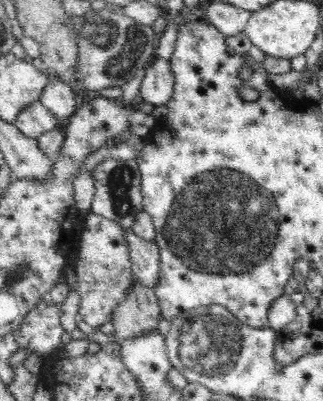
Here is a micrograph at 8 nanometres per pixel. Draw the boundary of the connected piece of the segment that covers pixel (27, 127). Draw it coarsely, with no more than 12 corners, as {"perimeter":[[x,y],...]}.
{"perimeter":[[39,102],[19,113],[16,128],[29,139],[58,128]]}

